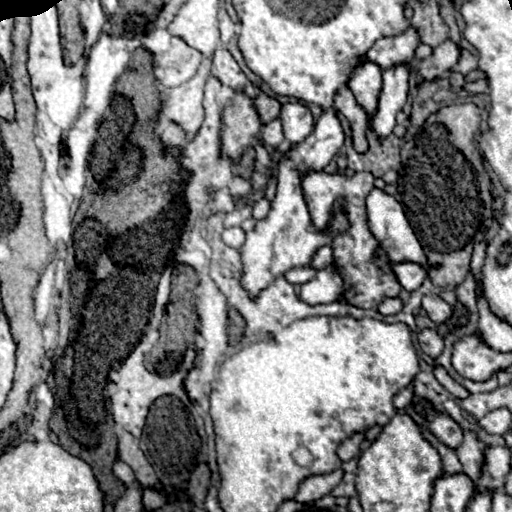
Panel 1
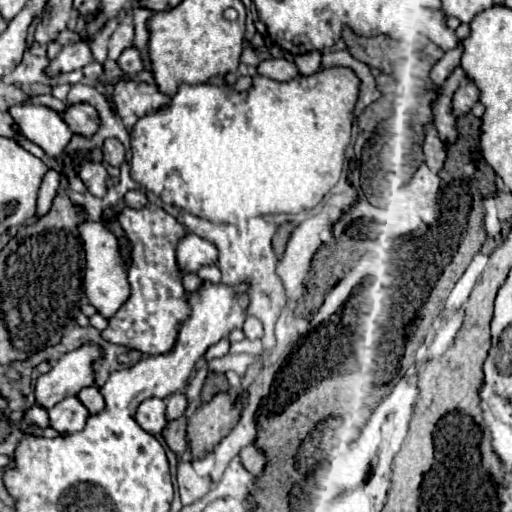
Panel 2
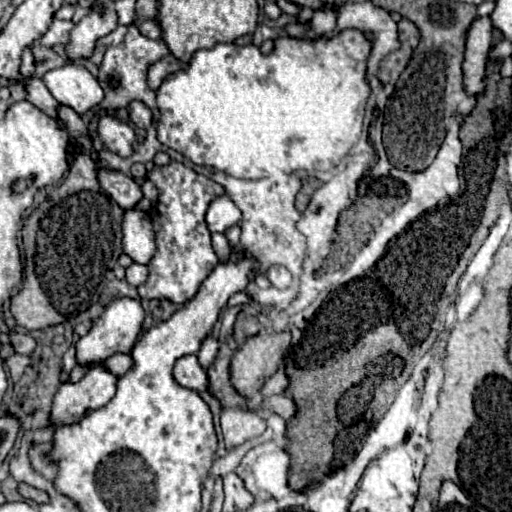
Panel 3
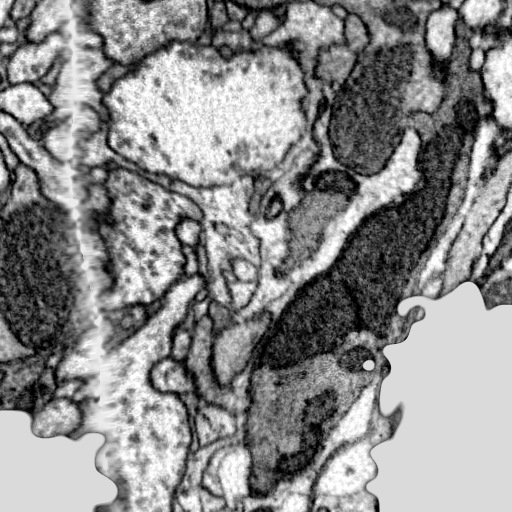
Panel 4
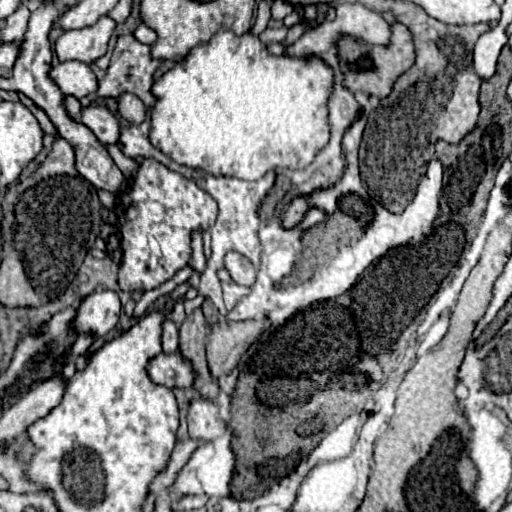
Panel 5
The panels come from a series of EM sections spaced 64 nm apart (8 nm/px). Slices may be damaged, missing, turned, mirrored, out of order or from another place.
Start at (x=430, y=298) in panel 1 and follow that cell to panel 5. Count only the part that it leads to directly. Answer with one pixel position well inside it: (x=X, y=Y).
(x=99, y=120)

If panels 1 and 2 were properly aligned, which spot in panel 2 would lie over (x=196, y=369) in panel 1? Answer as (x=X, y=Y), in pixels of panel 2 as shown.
(x=341, y=213)

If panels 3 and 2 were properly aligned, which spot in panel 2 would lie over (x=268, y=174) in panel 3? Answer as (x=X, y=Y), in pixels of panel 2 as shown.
(x=241, y=215)

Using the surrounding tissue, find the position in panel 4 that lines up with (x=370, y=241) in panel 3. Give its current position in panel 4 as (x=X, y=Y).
(x=327, y=236)

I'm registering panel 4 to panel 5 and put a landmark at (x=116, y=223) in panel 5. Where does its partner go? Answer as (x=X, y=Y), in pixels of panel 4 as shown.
(x=92, y=242)

